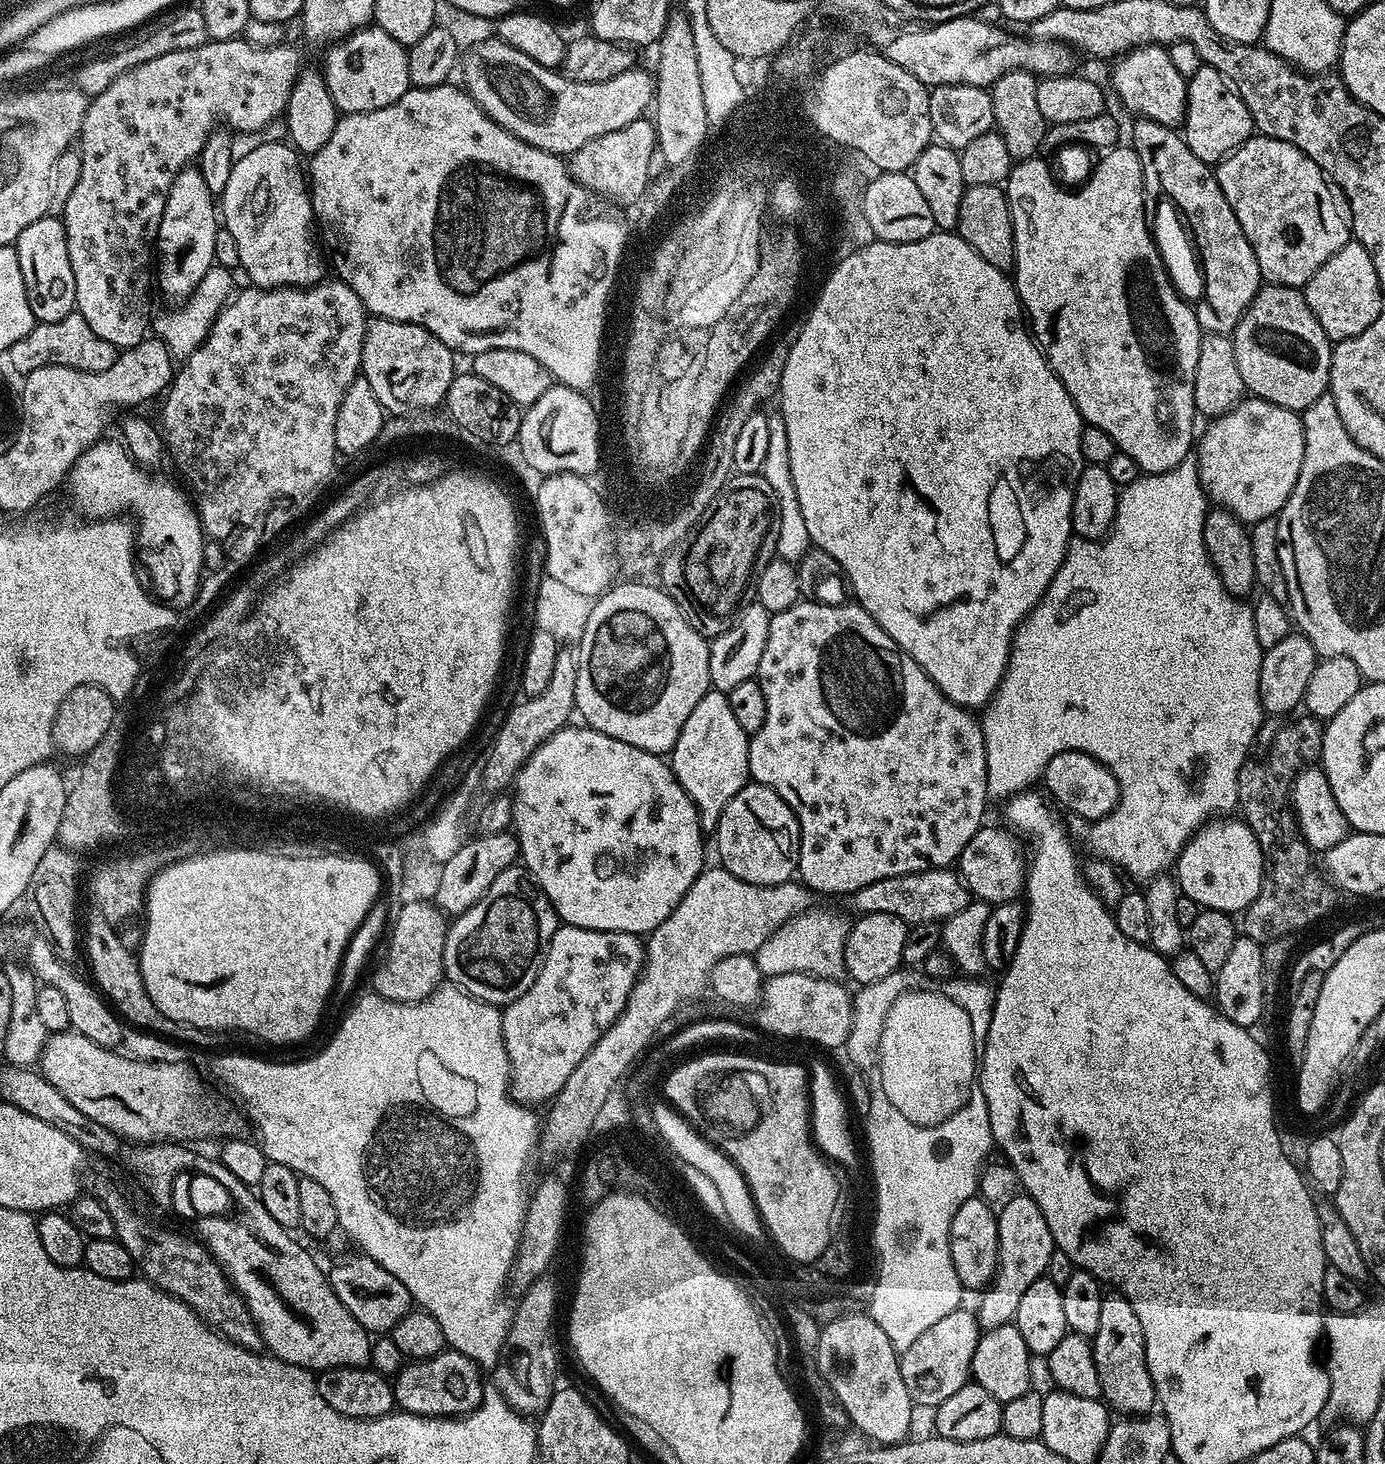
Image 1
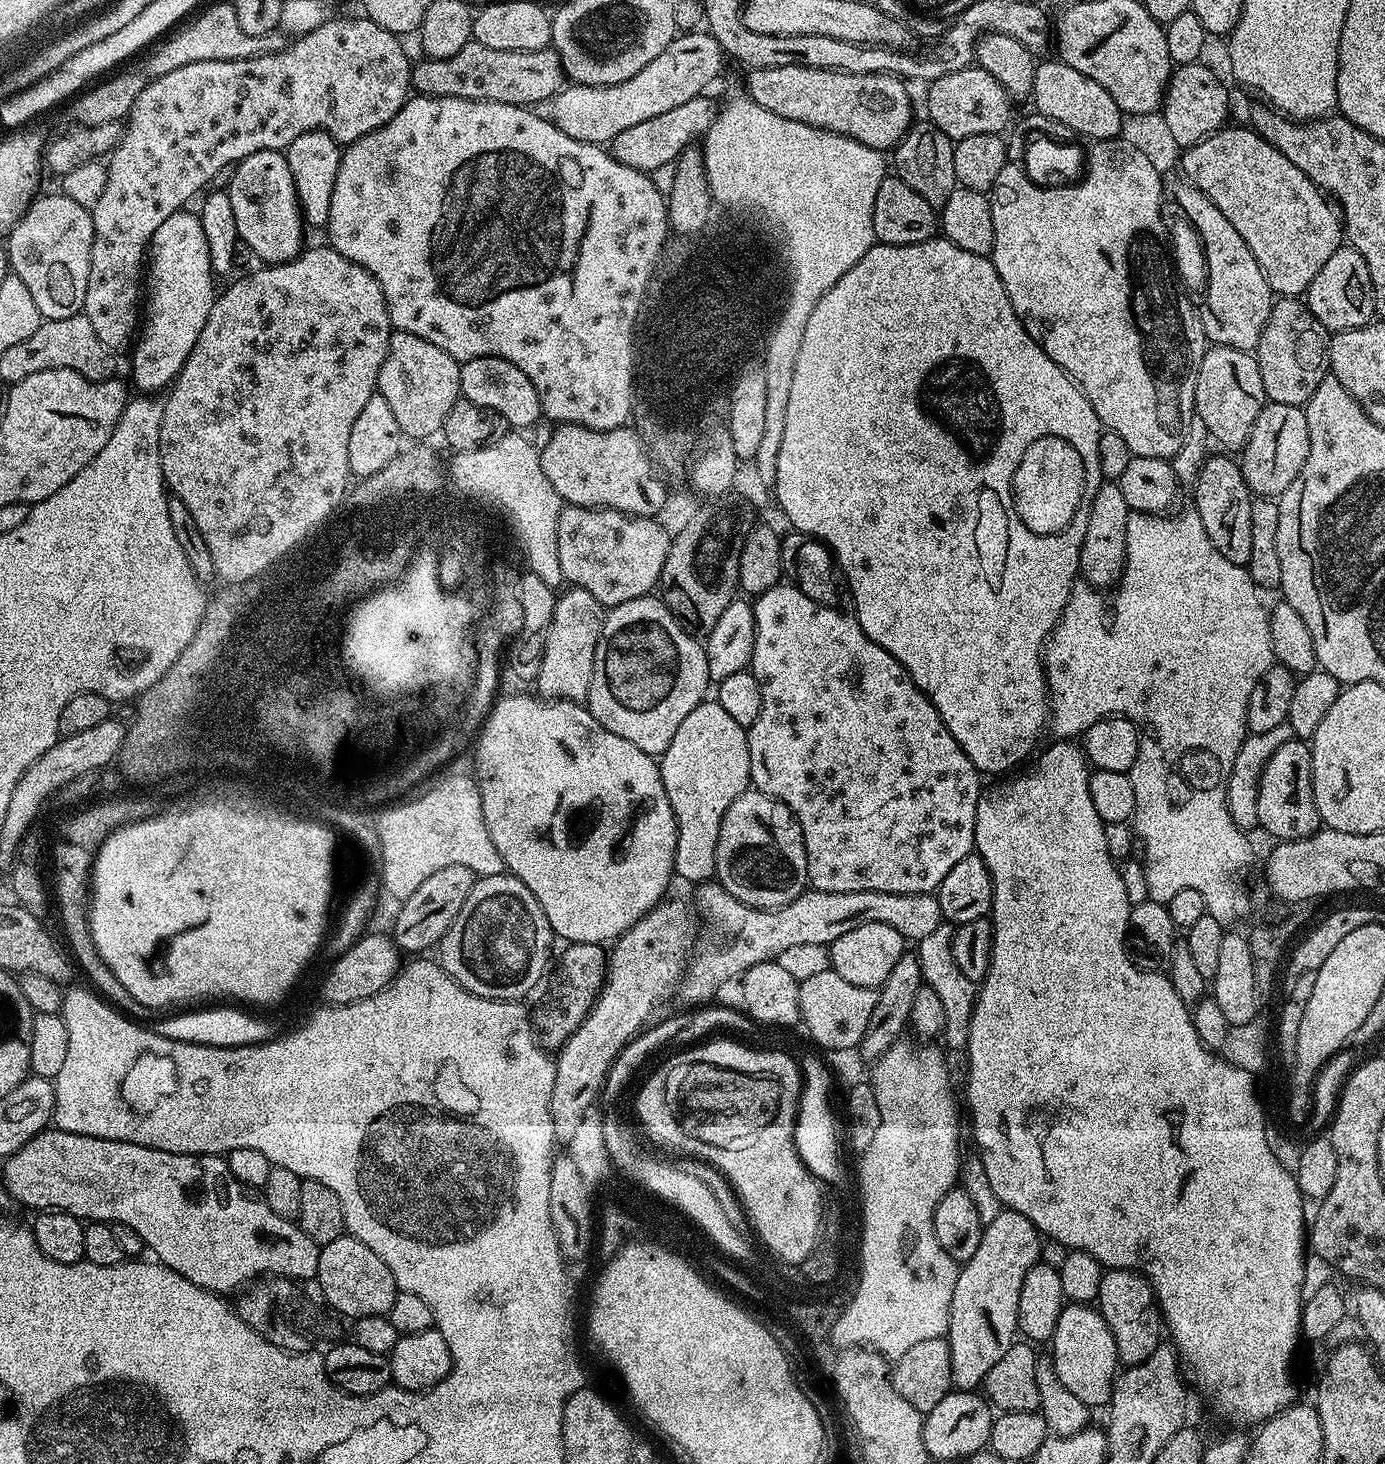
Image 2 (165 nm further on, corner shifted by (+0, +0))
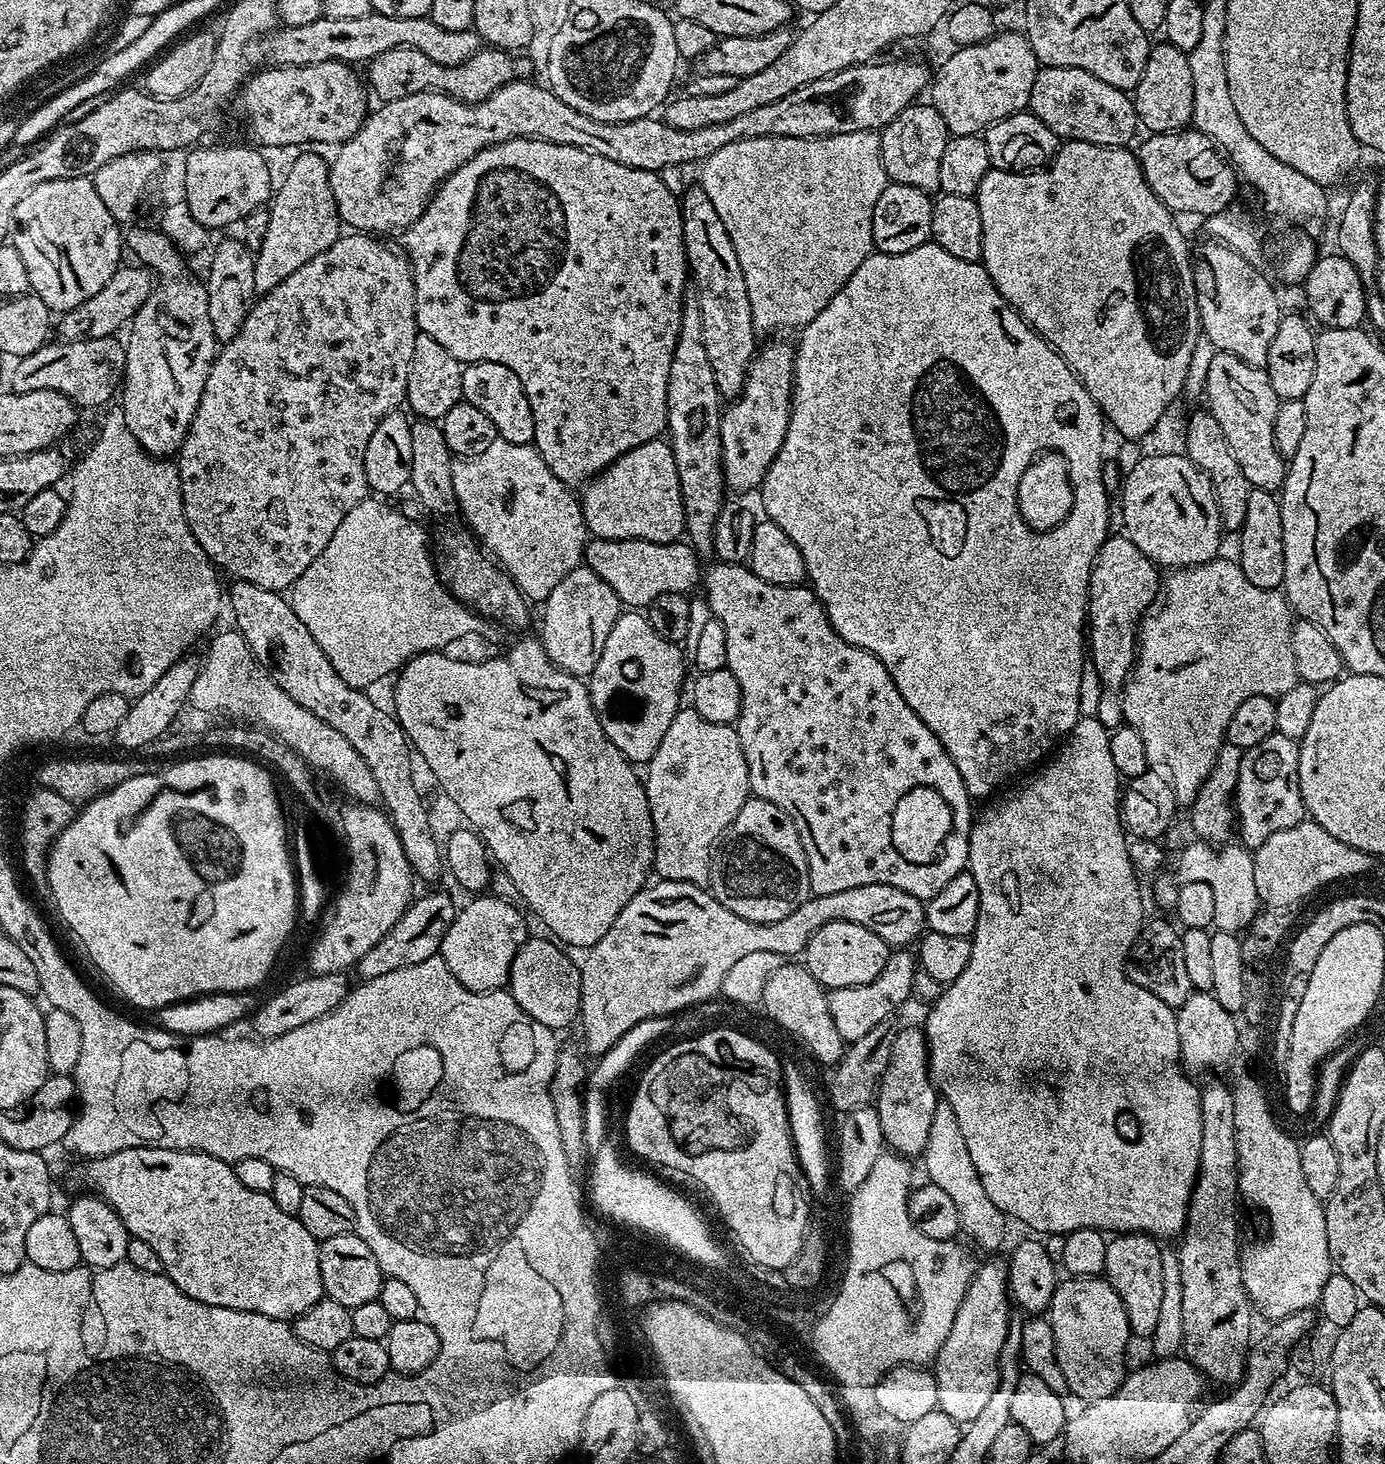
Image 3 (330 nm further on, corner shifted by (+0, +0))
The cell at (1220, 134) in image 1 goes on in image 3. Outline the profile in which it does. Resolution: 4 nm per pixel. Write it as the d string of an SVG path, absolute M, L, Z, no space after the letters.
M1167 42L1153 43L1148 50L1146 58L1146 70L1142 70L1142 78L1134 90L1134 103L1136 105L1136 118L1141 125L1149 129L1149 133L1179 132L1187 129L1192 122L1194 114L1194 81L1190 74L1190 62L1188 54L1178 50L1178 46Z

